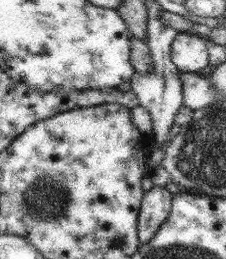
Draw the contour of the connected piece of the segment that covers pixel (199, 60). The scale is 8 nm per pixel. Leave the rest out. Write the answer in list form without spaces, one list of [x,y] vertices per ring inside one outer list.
[[[177,33],[170,44],[170,60],[179,72],[197,74],[208,65],[205,37],[195,33]]]

